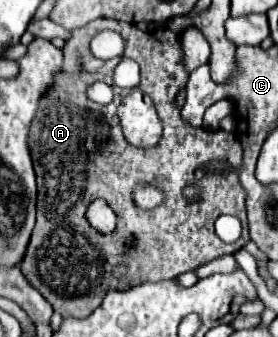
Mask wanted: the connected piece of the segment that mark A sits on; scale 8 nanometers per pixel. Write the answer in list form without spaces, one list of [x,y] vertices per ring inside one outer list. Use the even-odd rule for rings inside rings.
[[[92,20],[90,24],[70,30],[70,38],[66,40],[64,48],[64,62],[62,70],[54,74],[54,84],[52,88],[38,100],[38,110],[34,114],[34,122],[30,124],[30,156],[34,162],[34,172],[36,172],[36,182],[38,182],[38,220],[36,228],[32,232],[26,256],[20,264],[22,274],[28,278],[28,282],[52,304],[54,312],[62,314],[64,318],[86,318],[98,304],[104,300],[106,292],[112,290],[126,290],[130,286],[142,284],[142,282],[160,282],[168,278],[176,278],[188,270],[194,270],[218,256],[224,254],[234,254],[240,250],[246,242],[250,242],[248,236],[248,222],[246,222],[246,190],[238,182],[238,172],[230,172],[226,176],[212,176],[208,174],[204,180],[194,178],[194,170],[200,164],[206,164],[210,160],[226,160],[228,164],[240,168],[242,166],[242,146],[240,140],[234,138],[232,132],[224,130],[208,130],[208,128],[194,128],[186,124],[180,118],[180,110],[174,106],[178,90],[182,90],[188,82],[188,74],[182,64],[182,48],[180,48],[180,34],[172,32],[170,28],[158,28],[152,32],[142,32],[134,24],[118,22],[118,20]],[[102,30],[116,30],[126,48],[124,48],[124,58],[132,58],[140,64],[140,88],[146,92],[156,108],[156,114],[164,126],[164,134],[160,138],[160,144],[152,150],[142,150],[136,146],[130,146],[122,138],[122,128],[116,116],[116,108],[120,100],[126,96],[124,88],[114,86],[112,74],[120,58],[112,60],[98,60],[90,52],[90,40],[102,32]],[[96,80],[104,80],[114,88],[114,100],[108,106],[98,106],[88,100],[86,88],[94,84]],[[146,182],[154,184],[162,194],[164,200],[160,206],[152,210],[140,210],[134,204],[134,188],[136,184]],[[186,186],[200,186],[202,196],[198,200],[188,200],[184,196]],[[96,198],[104,198],[114,212],[118,214],[118,228],[112,234],[100,234],[94,228],[90,228],[84,212],[88,204]],[[220,214],[232,214],[238,216],[242,222],[242,236],[234,244],[222,242],[216,232],[214,232],[214,220]],[[114,264],[126,264],[128,272],[120,280],[112,276],[112,266]]]

